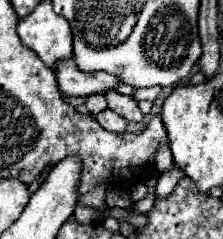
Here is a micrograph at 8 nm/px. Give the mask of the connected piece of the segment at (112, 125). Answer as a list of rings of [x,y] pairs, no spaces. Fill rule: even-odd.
[[[106,110],[106,112],[98,114],[96,120],[98,120],[100,126],[104,126],[108,132],[114,132],[114,134],[124,134],[124,132],[126,132],[126,120],[124,120],[122,116],[118,116],[116,112],[112,112],[112,110]]]

